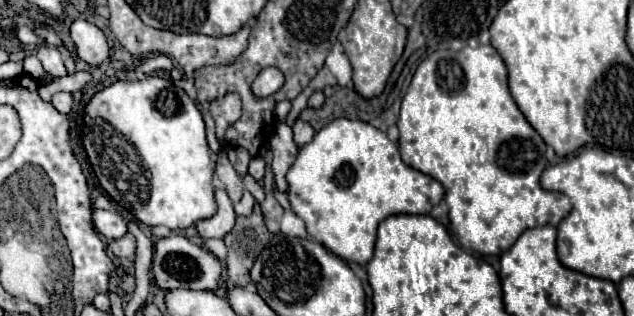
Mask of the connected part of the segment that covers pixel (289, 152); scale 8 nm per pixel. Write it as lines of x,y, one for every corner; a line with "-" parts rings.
279,122
273,128
273,134
269,138
269,148
273,152
273,172
275,172
275,182
279,190
287,190
287,180
285,174
291,168
291,164
295,162
295,152
299,150
295,140
293,140
293,130
289,124

